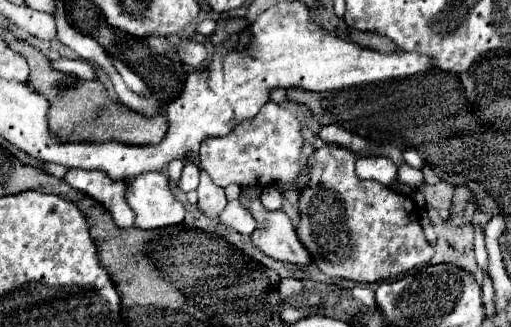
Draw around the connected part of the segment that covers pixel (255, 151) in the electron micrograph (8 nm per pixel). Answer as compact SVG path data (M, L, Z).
M275 102L263 104L253 120L245 120L235 126L235 130L225 138L207 138L199 150L201 168L219 186L239 184L239 186L267 186L267 184L289 184L301 174L299 154L301 154L301 126L293 112L281 108Z

